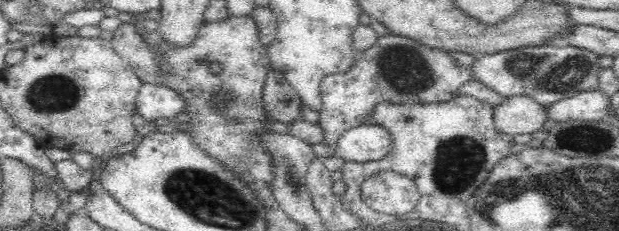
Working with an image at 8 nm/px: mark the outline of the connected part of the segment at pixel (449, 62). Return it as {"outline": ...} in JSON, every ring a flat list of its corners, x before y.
{"outline":[[385,35,379,37,376,43,363,51,361,60,351,71,344,75,326,76,320,86,320,95,324,102,324,111,319,113,318,124,324,130,324,141,333,144,342,132,361,125,361,116,371,108,379,98,393,101,413,101,421,103,439,103,455,98,459,95,459,87,470,79,469,69,452,59,448,52,432,49,416,41,399,35]]}

